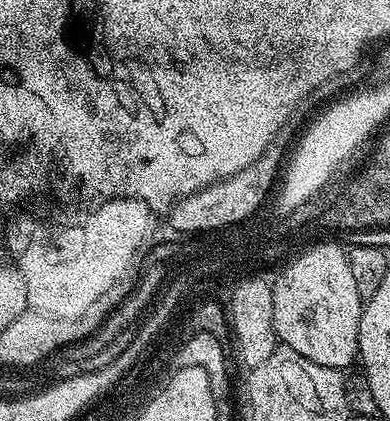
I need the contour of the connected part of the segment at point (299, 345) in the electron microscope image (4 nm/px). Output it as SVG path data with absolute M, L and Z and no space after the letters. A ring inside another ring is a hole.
M322 242L319 246L307 245L307 250L298 254L300 260L289 265L291 270L285 273L277 271L272 285L272 312L274 313L274 333L283 346L291 346L300 356L316 360L316 364L331 366L333 370L342 370L350 361L359 357L358 329L362 319L364 299L352 284L352 271L348 268L346 250L334 242Z

